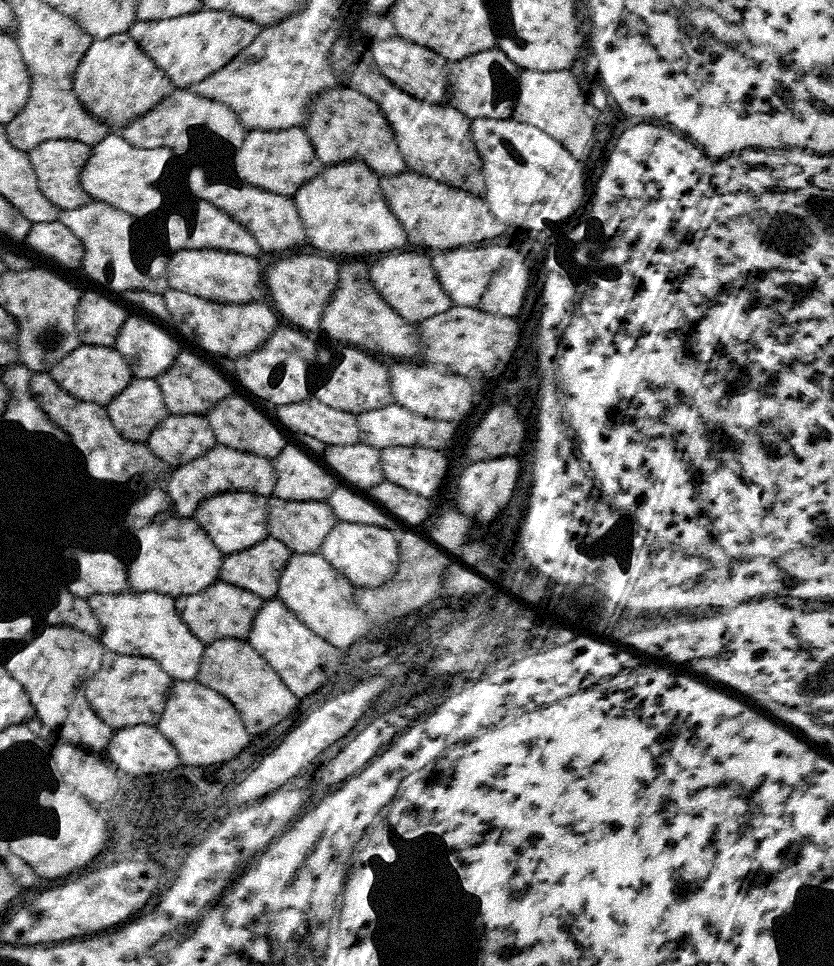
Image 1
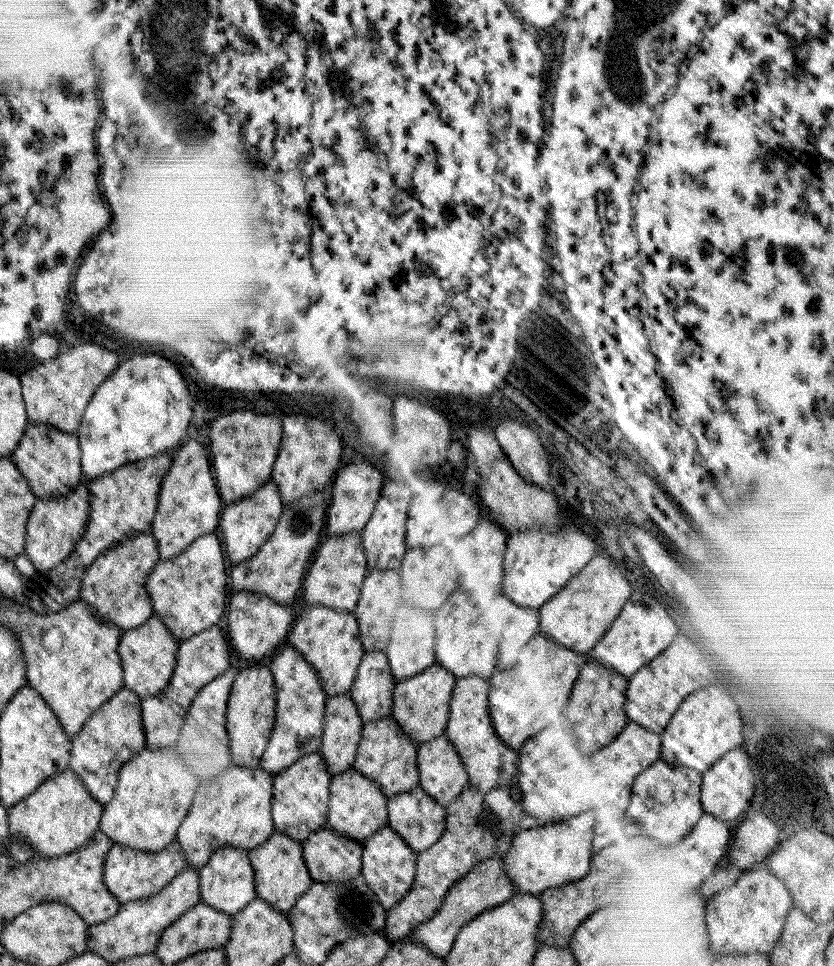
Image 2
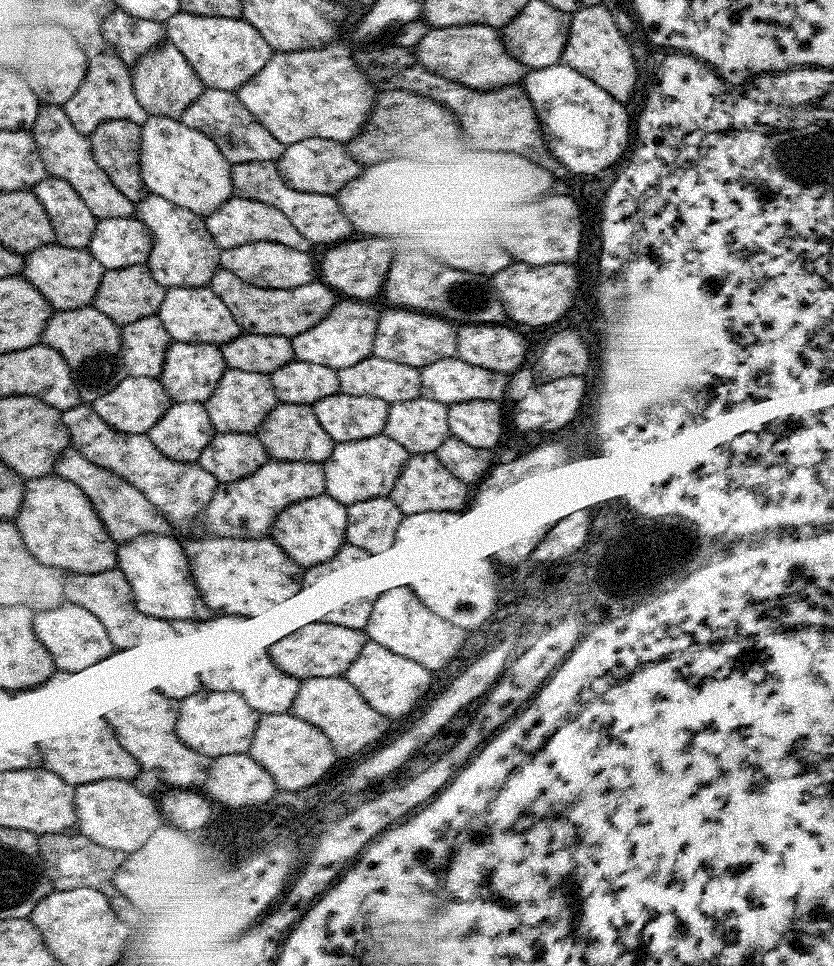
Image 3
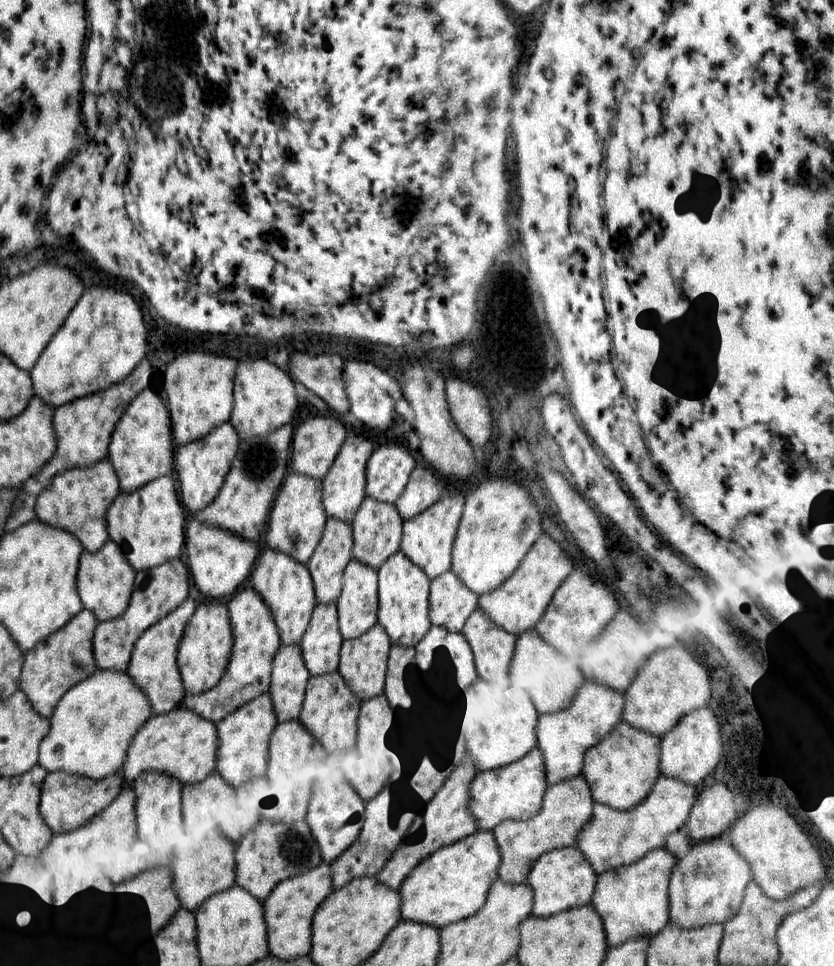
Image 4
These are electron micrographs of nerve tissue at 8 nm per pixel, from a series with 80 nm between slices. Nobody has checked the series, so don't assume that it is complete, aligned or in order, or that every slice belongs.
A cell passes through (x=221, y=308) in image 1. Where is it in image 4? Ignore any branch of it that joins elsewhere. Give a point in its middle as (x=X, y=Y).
(x=258, y=640)

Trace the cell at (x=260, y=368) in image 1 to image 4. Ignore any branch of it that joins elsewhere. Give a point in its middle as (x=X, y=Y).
(x=286, y=586)

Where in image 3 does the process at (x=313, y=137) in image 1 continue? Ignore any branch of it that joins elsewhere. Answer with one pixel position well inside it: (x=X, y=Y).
(x=402, y=127)

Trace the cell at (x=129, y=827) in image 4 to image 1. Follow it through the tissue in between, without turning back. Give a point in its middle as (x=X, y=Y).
(x=0, y=168)

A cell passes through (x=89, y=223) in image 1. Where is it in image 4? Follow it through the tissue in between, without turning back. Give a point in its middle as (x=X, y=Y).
(x=181, y=744)

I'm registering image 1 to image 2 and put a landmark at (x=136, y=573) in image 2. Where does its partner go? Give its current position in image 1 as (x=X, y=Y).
(x=373, y=155)

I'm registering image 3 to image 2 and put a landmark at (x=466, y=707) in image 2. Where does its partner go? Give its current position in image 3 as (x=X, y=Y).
(x=295, y=476)

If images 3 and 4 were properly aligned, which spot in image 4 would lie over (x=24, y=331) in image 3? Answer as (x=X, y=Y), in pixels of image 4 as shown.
(x=247, y=923)

